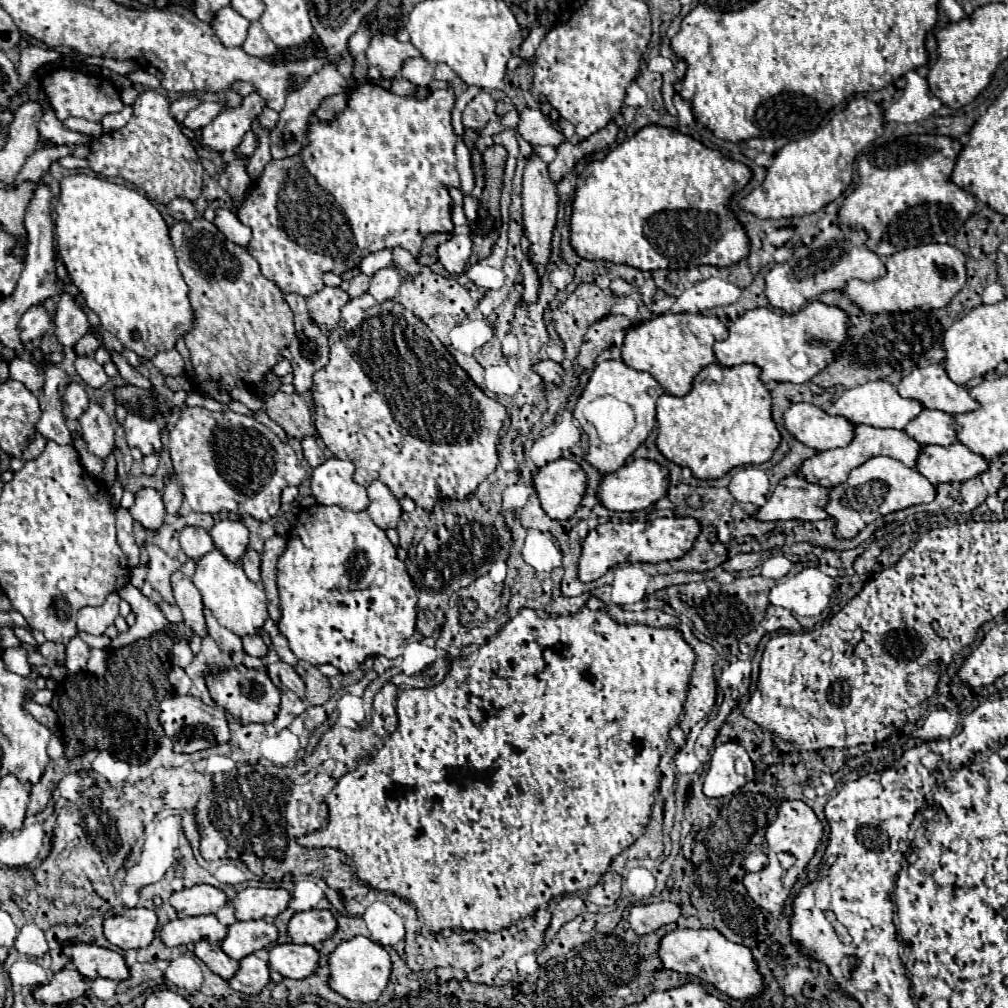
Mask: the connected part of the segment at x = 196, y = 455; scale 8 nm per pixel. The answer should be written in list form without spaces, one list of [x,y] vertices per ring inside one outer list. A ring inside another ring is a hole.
[[[185,408],[181,412],[179,422],[169,434],[169,454],[173,460],[175,474],[181,482],[185,502],[193,512],[237,512],[251,514],[257,520],[269,520],[277,514],[281,506],[281,492],[287,486],[299,486],[305,480],[305,468],[299,464],[291,444],[283,442],[277,434],[273,434],[265,424],[257,422],[251,416],[235,414],[231,410],[211,412],[207,408]]]

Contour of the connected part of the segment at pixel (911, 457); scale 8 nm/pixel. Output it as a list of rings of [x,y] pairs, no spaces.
[[[857,424],[855,426],[855,436],[851,440],[851,444],[847,444],[845,448],[835,448],[835,450],[825,450],[825,452],[817,452],[815,456],[807,458],[801,462],[801,466],[797,468],[797,476],[811,482],[811,484],[819,484],[819,486],[827,486],[833,488],[837,484],[843,484],[849,476],[849,472],[857,466],[861,466],[865,460],[873,458],[873,456],[889,456],[895,458],[899,462],[903,462],[905,466],[913,468],[917,462],[921,446],[907,436],[903,430],[881,430],[881,428],[873,428],[873,426],[865,426],[865,424]]]

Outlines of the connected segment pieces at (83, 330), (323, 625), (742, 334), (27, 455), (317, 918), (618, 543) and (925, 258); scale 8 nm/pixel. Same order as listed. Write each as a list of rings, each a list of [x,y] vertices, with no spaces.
[[[61,292],[61,300],[55,314],[55,336],[63,348],[73,348],[75,342],[89,332],[87,316],[75,304],[69,292]]]
[[[311,506],[307,510],[303,510],[291,532],[287,538],[287,548],[281,554],[279,562],[277,562],[277,586],[279,586],[279,598],[281,598],[281,620],[279,620],[279,632],[287,638],[291,652],[297,656],[297,660],[309,662],[313,666],[321,666],[321,664],[331,664],[335,668],[339,668],[341,672],[353,672],[359,668],[359,664],[367,658],[367,656],[377,656],[383,654],[387,658],[397,658],[403,654],[403,646],[405,640],[415,632],[415,606],[417,606],[417,596],[415,596],[415,588],[413,582],[405,570],[403,560],[397,558],[395,554],[395,546],[389,542],[387,534],[375,526],[375,522],[371,522],[367,512],[347,512],[339,506]]]
[[[809,302],[805,308],[801,308],[795,314],[775,314],[769,308],[755,308],[747,310],[741,318],[737,318],[729,326],[729,336],[721,342],[715,342],[713,350],[717,356],[717,364],[721,366],[739,366],[739,364],[755,364],[761,368],[761,382],[793,382],[803,384],[811,380],[815,374],[819,374],[833,358],[841,344],[847,342],[847,316],[843,310],[825,306],[821,302]]]
[[[33,434],[21,458],[23,458],[25,462],[27,462],[27,460],[33,460],[33,458],[37,458],[37,456],[43,452],[43,448],[45,448],[45,442],[47,442],[47,440],[45,440],[41,434]]]
[[[329,910],[297,912],[287,924],[287,934],[295,944],[321,944],[337,928],[337,922]]]
[[[657,518],[653,522],[605,522],[591,530],[581,546],[577,576],[581,582],[593,582],[603,576],[611,566],[623,562],[665,562],[685,556],[695,538],[699,536],[699,524],[695,518]]]
[[[921,244],[901,250],[885,260],[887,274],[875,282],[851,280],[843,294],[859,306],[865,314],[883,312],[911,312],[911,310],[935,310],[949,304],[949,300],[965,286],[965,256],[961,250],[949,244]]]

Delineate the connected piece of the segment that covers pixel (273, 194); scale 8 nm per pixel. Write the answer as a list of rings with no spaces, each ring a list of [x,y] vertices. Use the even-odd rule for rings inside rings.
[[[365,82],[349,94],[345,110],[335,114],[331,122],[319,120],[311,124],[307,130],[309,144],[301,154],[271,160],[237,212],[239,220],[253,230],[247,250],[259,262],[261,274],[273,280],[283,294],[295,292],[309,298],[323,290],[325,272],[343,274],[359,266],[363,256],[381,248],[403,246],[417,258],[427,234],[453,232],[451,198],[447,192],[449,186],[459,186],[453,148],[459,140],[471,148],[475,138],[473,130],[465,130],[463,138],[453,134],[453,106],[453,90],[435,90],[419,100],[415,96],[397,96],[377,84]],[[301,178],[315,178],[315,184],[301,188]]]

